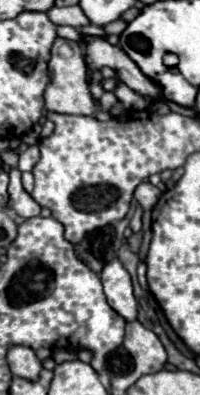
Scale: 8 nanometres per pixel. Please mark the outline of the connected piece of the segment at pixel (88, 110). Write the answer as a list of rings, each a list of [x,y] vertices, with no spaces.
[[[58,37],[52,45],[52,55],[50,55],[50,81],[46,91],[44,91],[44,101],[46,101],[46,109],[48,111],[56,111],[56,113],[68,113],[68,115],[92,115],[94,111],[98,111],[100,107],[94,103],[86,77],[86,65],[84,65],[84,55],[82,55],[82,47],[78,41],[68,41]]]

